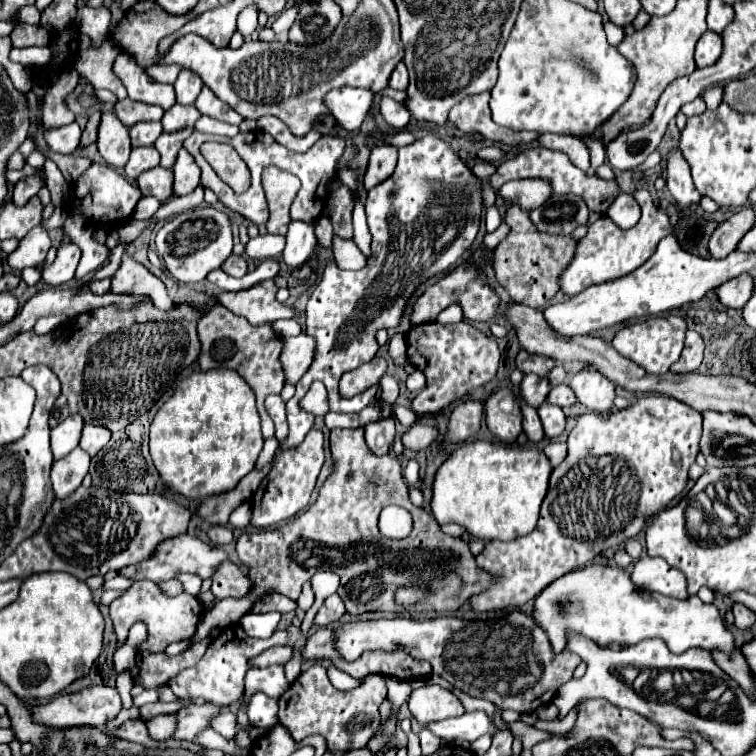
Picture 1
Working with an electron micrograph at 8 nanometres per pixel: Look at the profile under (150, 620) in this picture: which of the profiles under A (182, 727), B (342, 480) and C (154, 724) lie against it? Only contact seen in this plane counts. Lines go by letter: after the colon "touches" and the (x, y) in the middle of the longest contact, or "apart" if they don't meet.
A: apart
B: touches (198, 623)
C: apart

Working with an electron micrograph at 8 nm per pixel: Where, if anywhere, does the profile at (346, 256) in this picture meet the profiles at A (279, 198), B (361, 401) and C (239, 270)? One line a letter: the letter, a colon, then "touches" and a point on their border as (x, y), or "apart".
A: apart
B: touches (349, 269)
C: apart

